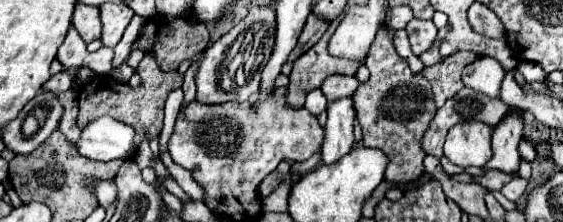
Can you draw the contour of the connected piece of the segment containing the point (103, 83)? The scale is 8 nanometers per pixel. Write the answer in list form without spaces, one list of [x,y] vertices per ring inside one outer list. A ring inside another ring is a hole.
[[[145,54],[138,66],[138,73],[141,76],[141,86],[131,90],[131,86],[115,82],[111,76],[93,76],[85,88],[79,94],[79,113],[77,124],[80,129],[85,128],[89,123],[93,122],[97,116],[113,116],[129,126],[135,126],[137,130],[137,142],[143,138],[143,134],[147,132],[149,138],[155,138],[161,132],[163,126],[163,108],[165,108],[165,100],[167,94],[175,88],[179,88],[183,84],[183,76],[179,72],[163,72],[157,66],[157,60],[153,54]]]

